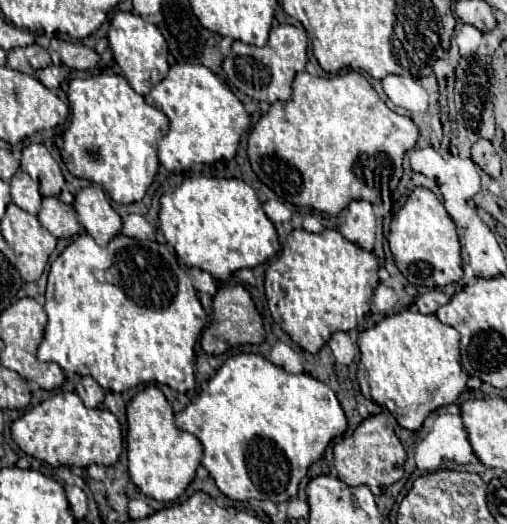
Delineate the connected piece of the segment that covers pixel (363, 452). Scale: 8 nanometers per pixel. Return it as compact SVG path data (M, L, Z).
M384 413L364 419L352 435L342 437L342 441L334 445L334 467L338 479L342 479L350 487L356 485L368 485L372 489L388 487L404 475L404 461L406 451Z

